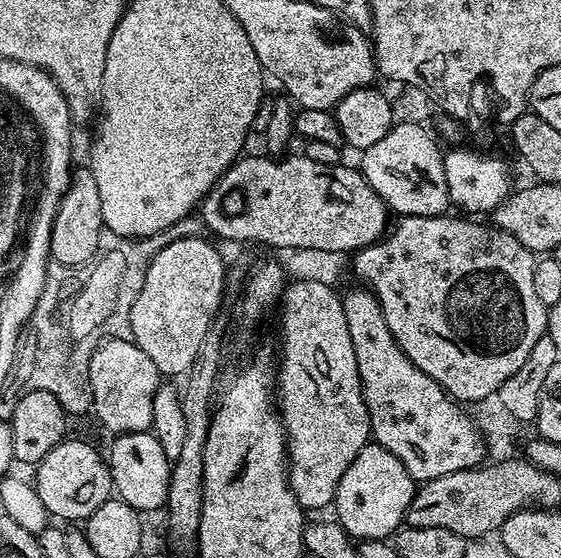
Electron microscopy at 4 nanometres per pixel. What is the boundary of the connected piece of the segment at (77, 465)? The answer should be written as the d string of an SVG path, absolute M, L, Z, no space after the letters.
M73 438L61 440L55 448L48 450L48 454L44 454L44 458L33 469L33 472L34 488L39 492L40 499L47 507L49 515L54 518L59 516L62 520L85 522L92 514L92 510L96 510L96 506L104 506L104 502L112 496L110 466L107 457L103 453L101 456L86 440L73 440Z

